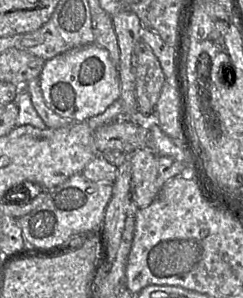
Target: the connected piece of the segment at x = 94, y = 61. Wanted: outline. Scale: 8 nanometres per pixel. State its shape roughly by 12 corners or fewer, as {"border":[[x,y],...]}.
{"border":[[96,43],[45,61],[47,106],[72,122],[121,95],[118,68]]}

